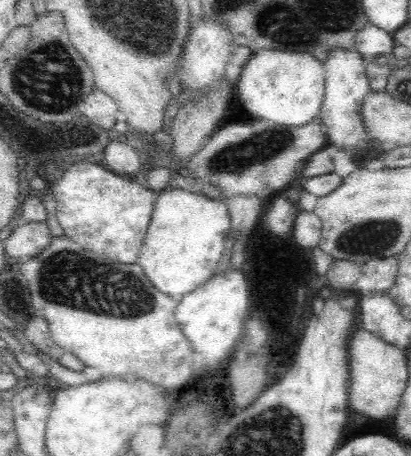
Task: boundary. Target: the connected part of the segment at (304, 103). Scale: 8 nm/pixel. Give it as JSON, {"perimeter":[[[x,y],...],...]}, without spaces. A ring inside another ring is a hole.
{"perimeter":[[[283,50],[253,51],[234,81],[240,103],[254,119],[273,121],[283,126],[305,126],[321,111],[325,90],[325,68],[323,63],[311,56]]]}

